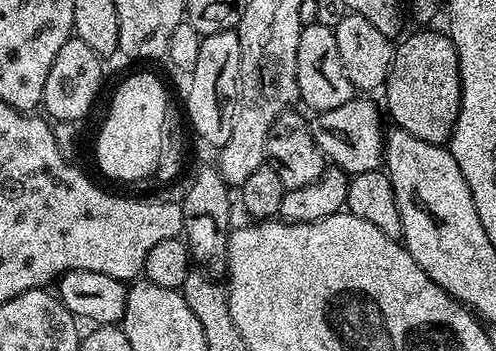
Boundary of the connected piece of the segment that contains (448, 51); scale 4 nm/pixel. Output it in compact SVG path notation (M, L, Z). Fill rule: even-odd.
M421 27L393 51L391 71L383 86L387 117L396 128L423 139L423 143L445 145L459 115L461 106L461 76L455 43L448 32L436 33L433 27Z

